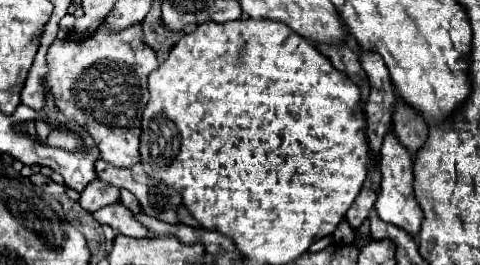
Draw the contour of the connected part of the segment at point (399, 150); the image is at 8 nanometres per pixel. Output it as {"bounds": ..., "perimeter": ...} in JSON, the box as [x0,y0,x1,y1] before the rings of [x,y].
{"bounds":[376,131,422,235],"perimeter":[[[388,131],[380,149],[380,161],[378,161],[378,169],[382,173],[382,189],[376,201],[376,211],[378,217],[382,217],[382,221],[388,221],[404,231],[408,231],[410,235],[416,235],[420,231],[420,223],[422,223],[422,209],[414,197],[412,191],[412,155],[406,151],[404,145],[400,145],[396,133]]]}

